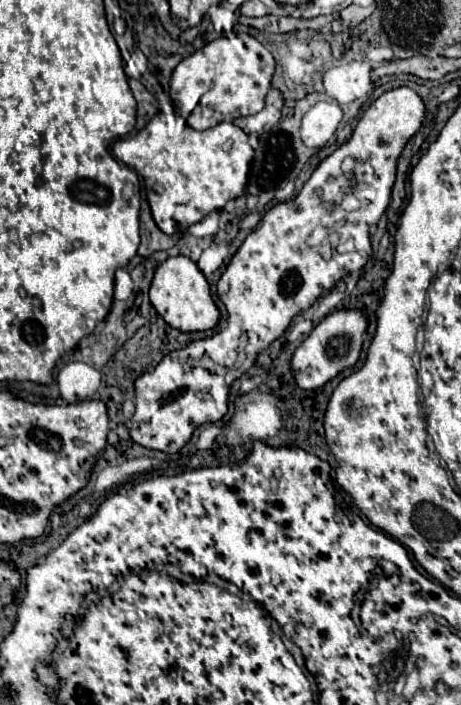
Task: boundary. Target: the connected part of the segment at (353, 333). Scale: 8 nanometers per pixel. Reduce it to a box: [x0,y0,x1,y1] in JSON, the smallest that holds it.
[290,309,368,389]

